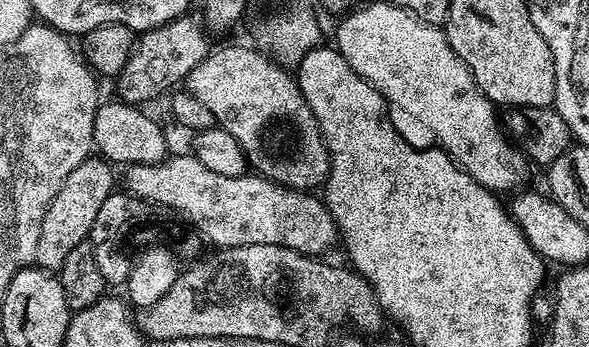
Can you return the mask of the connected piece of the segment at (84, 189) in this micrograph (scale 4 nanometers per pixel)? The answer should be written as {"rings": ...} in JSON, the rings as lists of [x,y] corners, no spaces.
{"rings":[[[90,156],[73,169],[71,176],[63,180],[63,188],[51,200],[51,208],[47,208],[47,216],[43,216],[43,228],[39,232],[39,248],[35,259],[36,265],[50,272],[60,271],[61,265],[80,242],[86,241],[93,234],[95,216],[99,216],[99,207],[109,194],[114,193],[113,170],[106,159],[100,156]]]}

